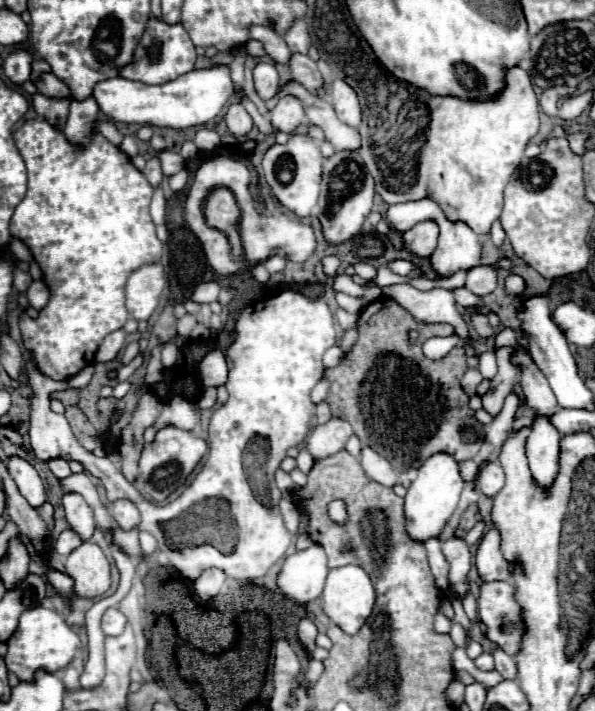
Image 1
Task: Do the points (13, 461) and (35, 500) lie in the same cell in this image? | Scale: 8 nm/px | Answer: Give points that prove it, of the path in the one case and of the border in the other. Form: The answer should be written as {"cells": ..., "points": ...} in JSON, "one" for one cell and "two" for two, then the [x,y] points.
{"cells":"one","points":[[25,471]]}

